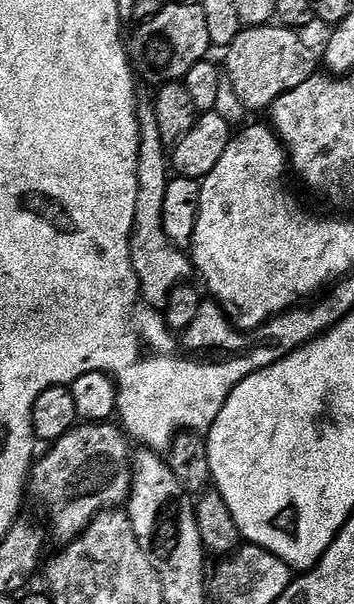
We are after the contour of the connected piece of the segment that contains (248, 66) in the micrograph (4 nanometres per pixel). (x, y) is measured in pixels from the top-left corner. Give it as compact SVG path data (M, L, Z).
M279 25L245 27L238 33L238 37L234 37L234 41L226 49L225 55L228 56L225 57L224 63L222 62L222 67L245 109L252 112L260 111L263 107L264 110L271 108L272 103L282 97L282 93L298 89L302 81L317 74L317 52L316 55L312 52L311 45L304 37L299 31Z

